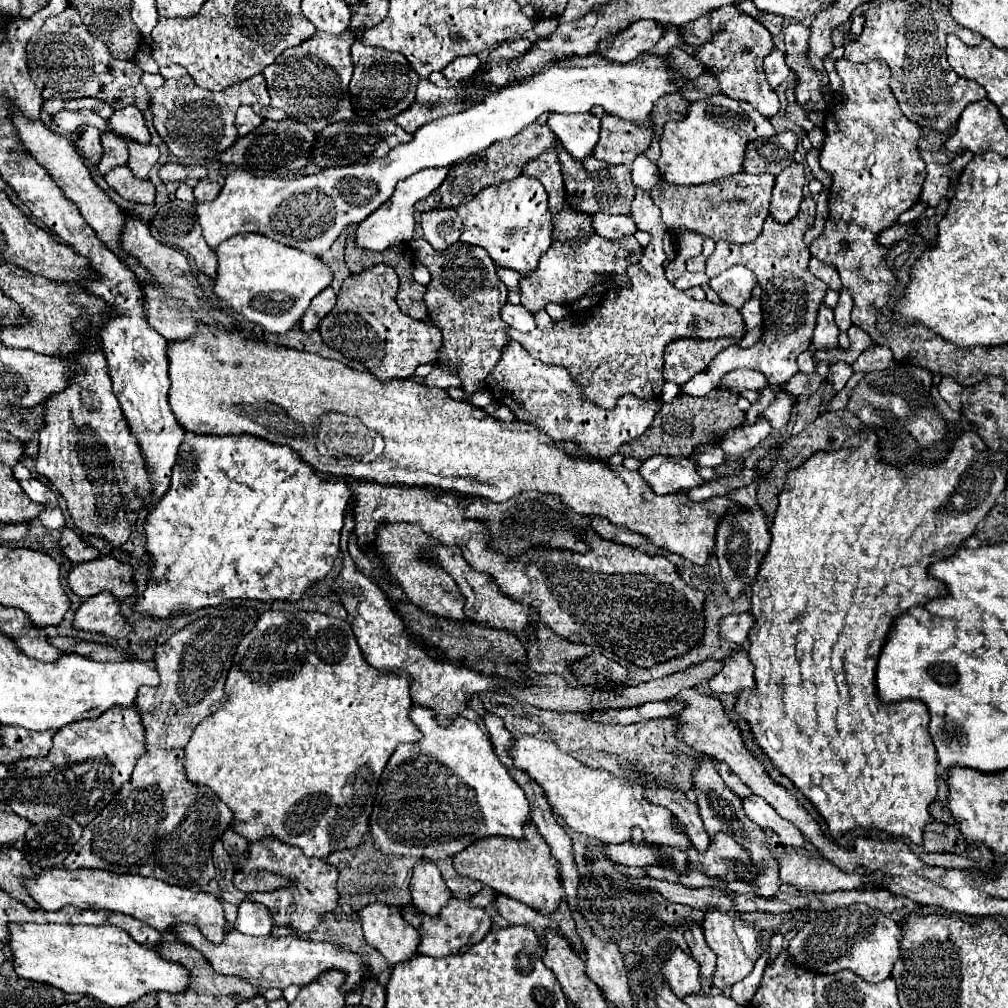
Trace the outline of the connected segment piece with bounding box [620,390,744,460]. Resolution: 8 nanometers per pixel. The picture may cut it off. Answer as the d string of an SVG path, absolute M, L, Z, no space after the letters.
M712 390L710 394L688 396L680 392L672 402L660 408L660 412L654 416L654 422L648 426L648 430L640 438L636 438L636 442L628 442L620 448L620 454L632 456L638 460L644 460L654 454L690 456L698 444L708 444L708 442L718 444L730 428L736 428L744 422L744 412L736 406L738 394L730 394L724 390Z

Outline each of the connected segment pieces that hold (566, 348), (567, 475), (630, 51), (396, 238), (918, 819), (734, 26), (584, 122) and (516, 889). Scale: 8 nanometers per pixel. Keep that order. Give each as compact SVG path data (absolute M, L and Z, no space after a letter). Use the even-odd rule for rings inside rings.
M638 186L632 200L632 216L638 230L650 232L654 240L644 248L642 260L634 266L628 266L628 278L632 282L630 288L618 290L618 298L612 302L604 300L588 310L570 312L548 332L538 328L526 334L512 328L508 330L508 336L520 342L540 362L564 366L570 376L582 384L586 398L604 408L612 408L616 400L628 392L638 398L660 398L664 384L662 356L668 342L676 338L714 340L720 336L744 336L744 322L736 308L712 304L708 300L692 300L666 280L662 266L666 260L662 250L666 226L662 224L660 210L654 206L652 198L644 194L644 190L638 190Z
M202 322L196 326L196 336L170 342L166 350L172 382L168 402L178 424L192 434L254 434L294 448L310 466L324 474L350 476L378 484L440 486L466 496L472 494L488 498L490 502L506 502L522 490L558 494L564 498L564 504L574 508L574 512L604 516L612 524L644 534L654 546L672 550L694 564L706 564L706 558L714 548L716 524L720 516L736 506L726 496L710 498L708 502L692 502L684 498L684 494L658 496L648 488L640 474L624 466L610 466L588 458L576 450L572 442L556 442L532 424L500 422L468 402L452 400L446 390L426 386L414 378L392 378L382 382L370 372L348 368L346 364L322 358L320 354L268 344L258 338L244 336L244 332L236 328L216 328ZM324 414L336 414L338 422L324 422Z
M640 20L620 32L616 42L602 54L608 60L616 62L632 62L640 52L652 50L656 42L660 42L660 34L664 34L664 26L656 26L656 22Z
M428 168L428 170L422 170L420 174L414 174L408 180L402 180L396 186L392 198L384 206L380 206L380 210L374 210L368 218L364 218L364 222L358 224L354 244L360 250L372 250L372 252L384 252L390 246L404 244L404 242L408 244L412 240L412 232L414 232L414 204L418 200L426 198L432 190L436 190L440 186L440 182L446 178L446 172L448 172L448 168Z
M860 432L852 438L846 440L846 444L836 450L836 452L816 452L814 456L804 462L798 470L792 470L786 478L784 490L780 494L780 504L770 528L772 534L772 544L768 552L764 554L764 560L758 568L756 582L752 584L752 608L750 614L754 616L754 626L748 634L750 642L750 658L756 668L754 678L756 686L752 690L742 690L734 702L734 714L738 718L744 718L750 726L750 734L764 752L764 756L770 760L770 764L780 770L818 810L818 814L826 820L828 832L832 838L840 838L842 834L854 830L854 828L876 828L886 832L888 836L906 836L914 844L922 844L922 832L924 826L932 820L932 814L928 814L928 806L932 804L932 798L936 798L938 792L938 758L936 758L936 748L932 742L932 736L928 732L928 722L930 714L924 702L920 700L904 700L896 704L882 704L876 696L876 682L874 682L874 672L876 672L876 662L886 638L886 632L890 630L890 624L896 616L900 616L904 610L926 604L932 598L944 596L946 586L940 580L934 580L928 576L926 568L932 562L938 562L942 558L952 556L968 538L976 524L984 520L984 516L990 512L990 508L996 504L996 498L1004 492L1006 488L1006 476L1002 472L1002 462L1004 454L992 452L978 434L974 432L964 432L956 440L952 452L948 458L936 466L906 466L906 468L894 468L878 458L878 448L876 448L876 434L866 434Z
M722 6L720 10L714 10L710 14L710 26L712 26L712 38L708 42L698 46L684 44L684 50L688 54L694 54L694 58L702 62L704 70L720 82L722 94L752 104L766 118L774 116L780 110L780 102L776 92L766 82L762 68L764 56L774 48L770 32L758 20L750 18L744 12L738 12L734 6Z
M592 112L548 114L548 128L562 142L564 150L568 150L576 160L584 160L592 154L598 142L600 118Z
M534 824L524 832L524 840L490 836L470 844L468 848L464 848L460 854L454 856L454 868L460 876L478 880L494 888L498 894L528 904L540 914L552 914L560 908L562 902L560 868L550 854L550 846L538 834Z

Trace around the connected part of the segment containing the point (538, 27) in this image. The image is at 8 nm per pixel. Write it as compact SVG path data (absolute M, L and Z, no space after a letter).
M554 18L552 20L538 20L532 28L532 34L538 38L546 38L548 34L552 34L552 30L556 30L556 26L558 26L558 20L554 20Z

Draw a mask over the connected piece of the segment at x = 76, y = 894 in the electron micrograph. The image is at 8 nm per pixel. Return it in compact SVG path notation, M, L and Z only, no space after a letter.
M46 868L38 876L22 878L28 894L42 906L42 910L60 910L64 906L92 908L92 910L112 910L128 914L158 932L168 930L174 924L186 922L198 926L202 934L220 944L226 934L226 918L216 896L206 892L192 892L190 888L170 886L156 878L146 878L140 874L114 874L106 870L64 870L64 868Z

